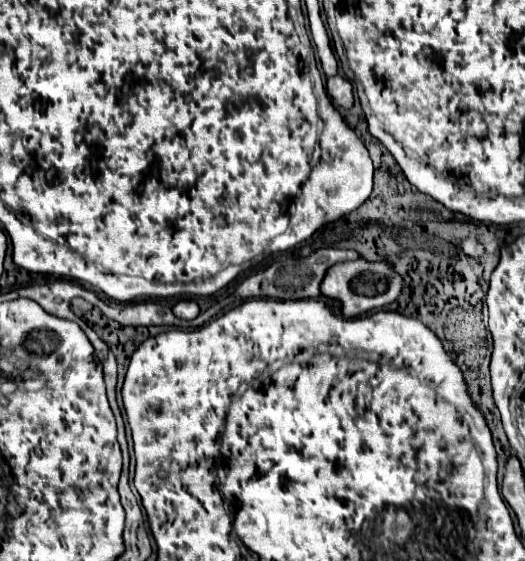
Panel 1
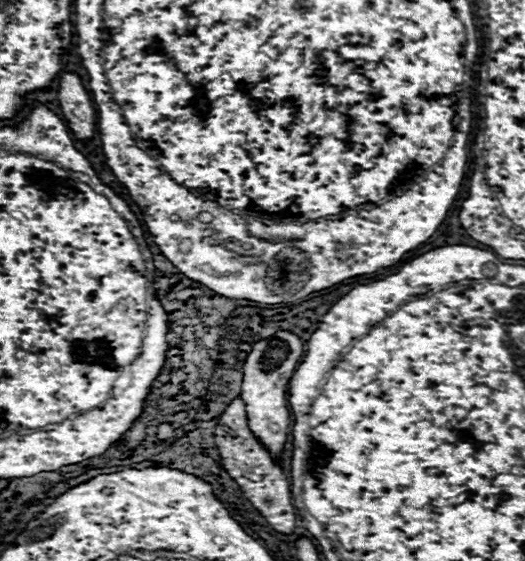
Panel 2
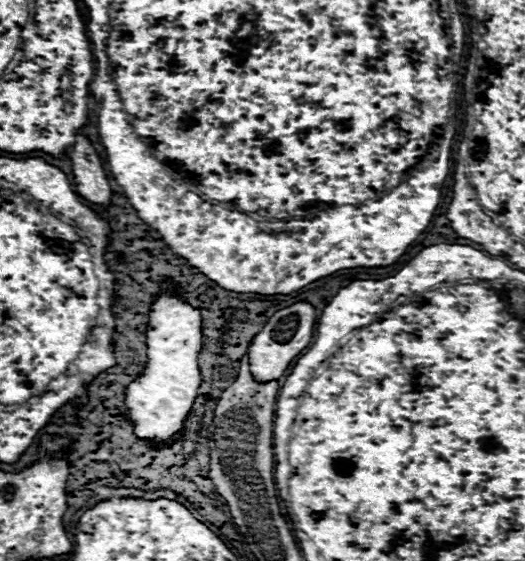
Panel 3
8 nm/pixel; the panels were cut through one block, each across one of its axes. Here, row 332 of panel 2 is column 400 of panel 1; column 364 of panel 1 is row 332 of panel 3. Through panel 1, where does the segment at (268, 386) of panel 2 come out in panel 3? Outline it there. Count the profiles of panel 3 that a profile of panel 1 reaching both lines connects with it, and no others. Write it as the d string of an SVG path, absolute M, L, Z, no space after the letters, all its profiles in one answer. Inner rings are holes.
M296 302L296 304L276 312L248 348L250 370L252 370L254 380L256 382L280 380L284 376L284 372L288 370L288 366L292 364L292 360L312 342L314 324L316 324L316 310L308 302Z

